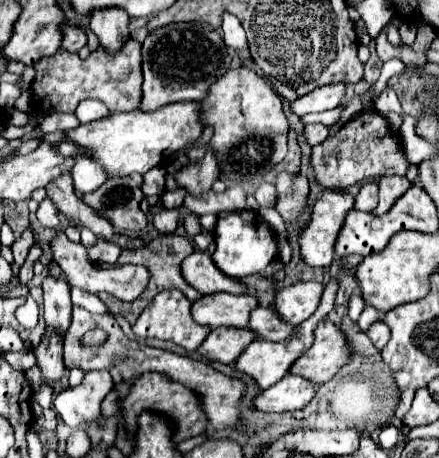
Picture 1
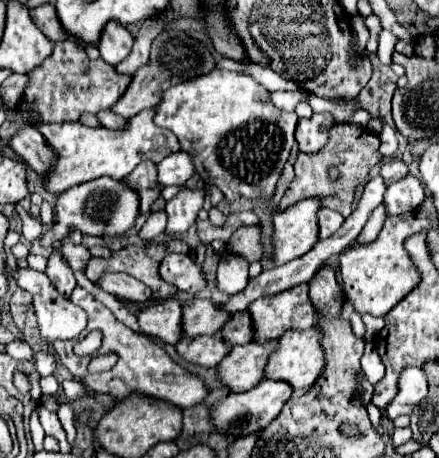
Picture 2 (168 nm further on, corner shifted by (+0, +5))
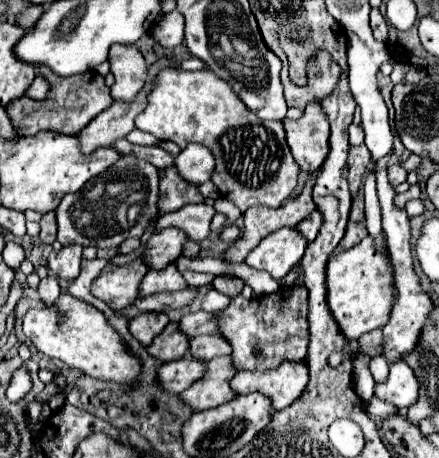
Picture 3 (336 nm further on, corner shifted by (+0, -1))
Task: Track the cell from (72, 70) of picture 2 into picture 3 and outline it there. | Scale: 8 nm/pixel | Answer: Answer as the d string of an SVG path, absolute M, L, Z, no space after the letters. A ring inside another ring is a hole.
M40 68L40 72L48 78L52 86L48 96L40 102L24 96L18 102L10 102L6 108L18 136L34 136L36 132L42 132L42 130L78 134L94 116L98 116L102 110L106 110L114 102L110 96L110 88L104 84L104 78L98 72L84 72L80 76L70 76L70 78L56 76L48 68Z

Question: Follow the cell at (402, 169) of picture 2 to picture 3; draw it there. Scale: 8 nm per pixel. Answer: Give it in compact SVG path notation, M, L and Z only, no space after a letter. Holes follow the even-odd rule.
M400 164L388 166L388 178L390 178L390 184L392 184L392 186L398 186L398 184L406 182L406 174L408 174L408 172L406 172Z

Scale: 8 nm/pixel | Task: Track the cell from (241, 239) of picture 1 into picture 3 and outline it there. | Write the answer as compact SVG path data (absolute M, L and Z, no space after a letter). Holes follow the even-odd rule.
M212 288L212 290L204 296L200 308L202 308L204 312L218 312L218 310L224 310L224 308L228 306L228 302L230 302L228 296L224 296L224 294L220 294L218 290Z

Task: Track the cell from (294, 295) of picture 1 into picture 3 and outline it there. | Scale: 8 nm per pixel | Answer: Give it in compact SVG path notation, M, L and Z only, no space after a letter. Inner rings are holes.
M284 286L268 296L246 300L236 296L228 308L216 312L218 332L232 346L232 364L236 370L266 372L282 362L304 362L308 352L308 290L304 286Z

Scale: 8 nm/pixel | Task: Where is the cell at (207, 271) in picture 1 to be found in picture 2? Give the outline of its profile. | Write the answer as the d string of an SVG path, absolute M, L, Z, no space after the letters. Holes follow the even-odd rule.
M168 254L162 260L160 276L188 294L200 294L206 288L206 274L188 254Z

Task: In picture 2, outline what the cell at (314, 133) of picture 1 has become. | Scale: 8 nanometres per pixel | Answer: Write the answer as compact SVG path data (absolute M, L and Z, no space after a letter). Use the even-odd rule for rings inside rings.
M314 114L308 120L298 120L296 142L300 152L318 152L328 142L328 132L334 120L330 114Z

